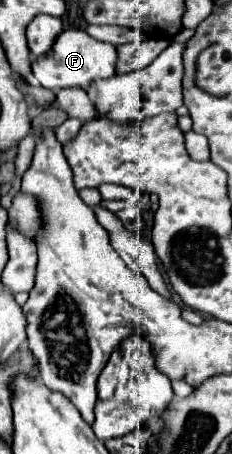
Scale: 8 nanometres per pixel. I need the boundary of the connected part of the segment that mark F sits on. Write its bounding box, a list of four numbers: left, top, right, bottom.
[33,30,117,90]

